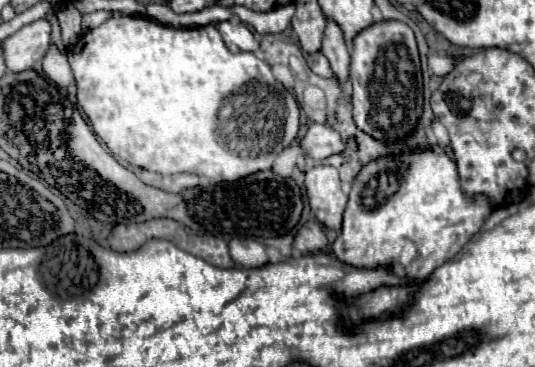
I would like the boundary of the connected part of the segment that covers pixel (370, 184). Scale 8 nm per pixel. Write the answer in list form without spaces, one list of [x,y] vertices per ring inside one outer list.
[[[426,148],[382,156],[364,164],[356,174],[342,232],[332,244],[332,252],[356,268],[404,262],[408,276],[424,280],[436,264],[444,264],[460,252],[492,210],[488,196],[476,194],[472,198],[462,190],[456,160],[446,152]]]

